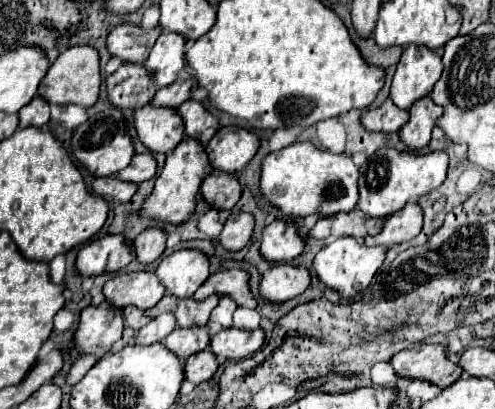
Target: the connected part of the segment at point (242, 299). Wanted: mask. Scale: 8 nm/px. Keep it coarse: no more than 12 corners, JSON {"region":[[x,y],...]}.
{"region":[[244,270],[208,276],[194,300],[212,294],[234,298],[244,308],[256,308]]}

